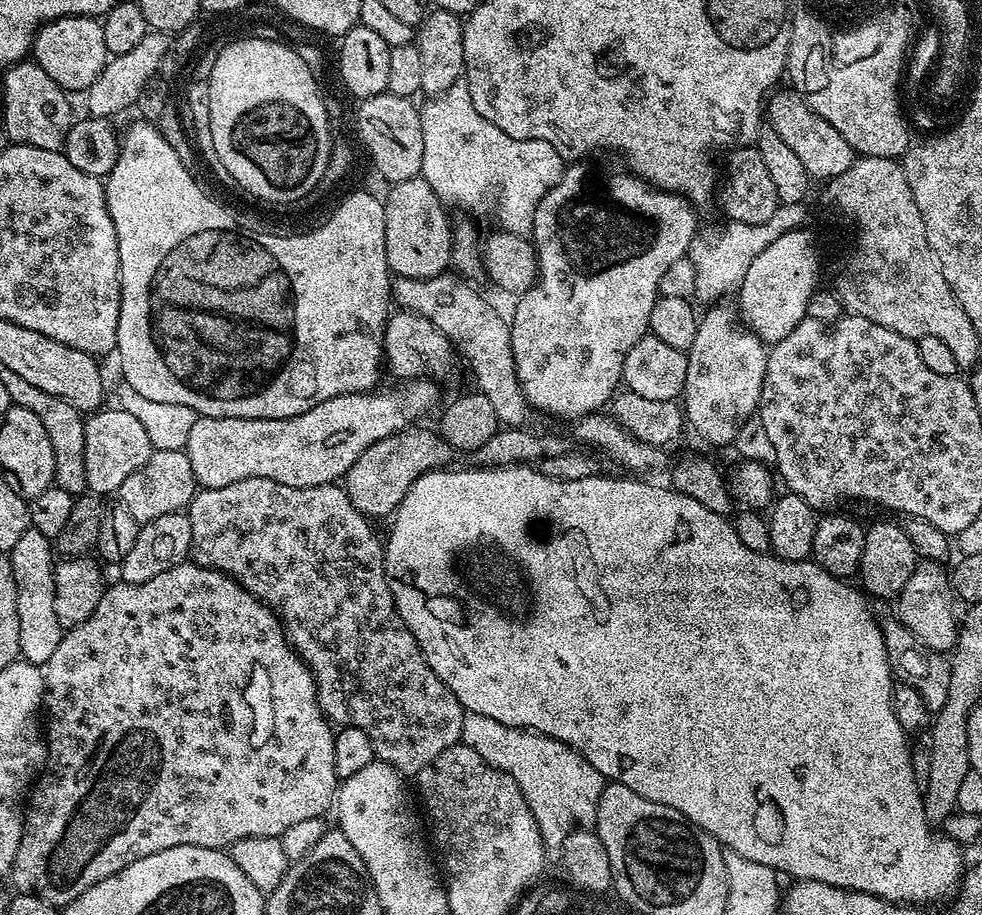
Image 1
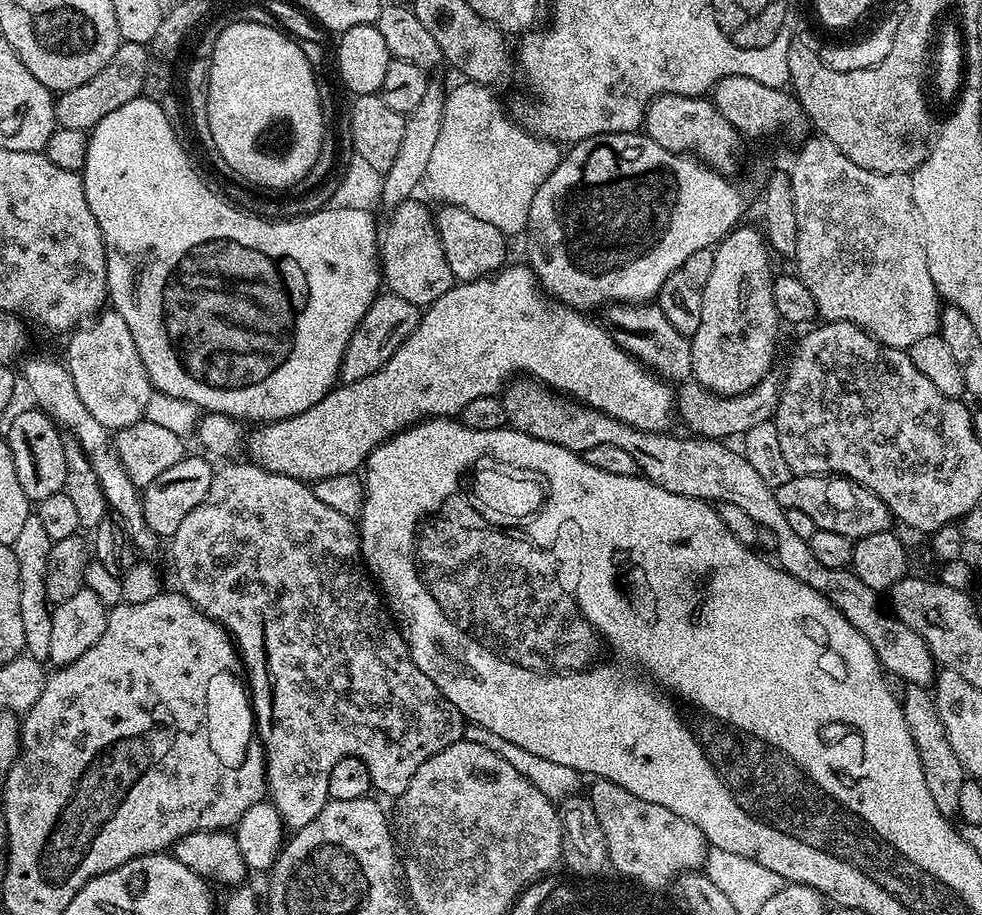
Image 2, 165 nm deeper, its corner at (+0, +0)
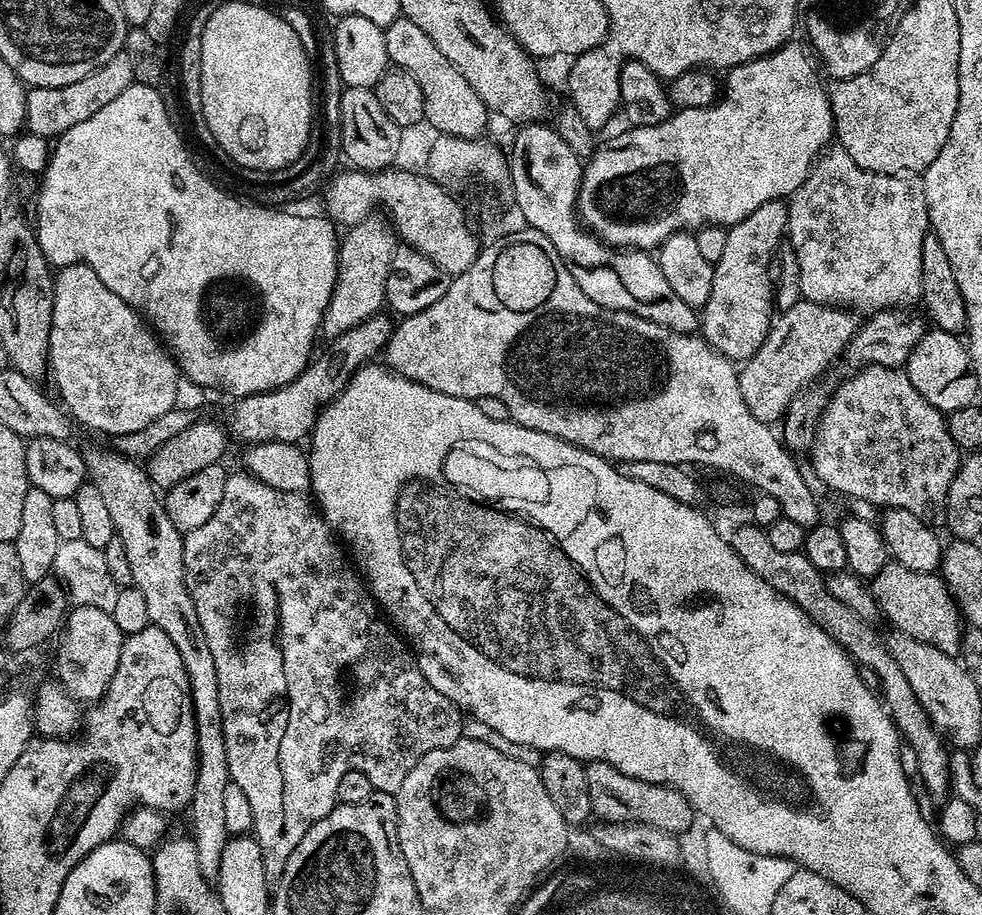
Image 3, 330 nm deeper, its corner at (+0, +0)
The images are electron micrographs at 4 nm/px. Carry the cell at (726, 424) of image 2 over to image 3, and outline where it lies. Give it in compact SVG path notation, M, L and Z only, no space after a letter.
M801 298L790 310L780 312L762 346L739 369L740 390L750 414L761 426L783 421L794 398L805 391L836 359L845 355L858 327L857 313L831 304L815 304Z

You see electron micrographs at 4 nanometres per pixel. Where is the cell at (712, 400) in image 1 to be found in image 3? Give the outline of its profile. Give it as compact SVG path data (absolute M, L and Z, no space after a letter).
M771 200L765 202L763 206L758 206L758 210L754 210L754 214L746 214L746 218L742 218L737 224L728 228L728 237L726 238L726 247L724 247L722 258L718 258L718 262L714 265L714 286L710 286L710 298L706 302L706 306L702 309L702 335L713 348L718 349L726 359L733 362L743 362L752 357L762 346L762 342L768 336L768 330L774 323L774 272L768 267L773 267L774 253L779 249L782 241L785 239L788 231L788 205L784 200Z

